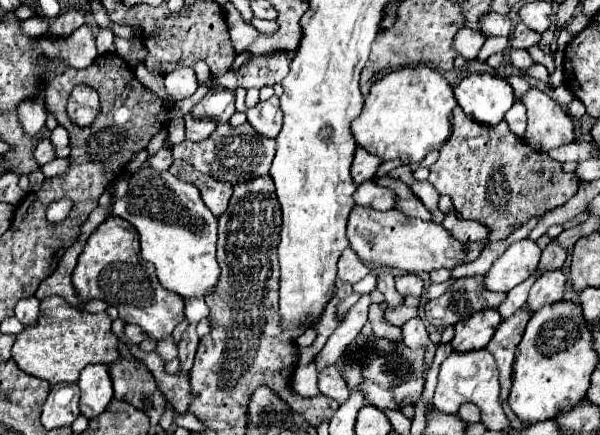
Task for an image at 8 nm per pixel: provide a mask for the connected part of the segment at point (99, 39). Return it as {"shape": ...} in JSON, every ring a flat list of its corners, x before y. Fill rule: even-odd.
{"shape":[[98,26,98,32,96,32,96,48,98,48,100,54,104,54,104,52,114,52,112,40,114,40,112,30]]}

